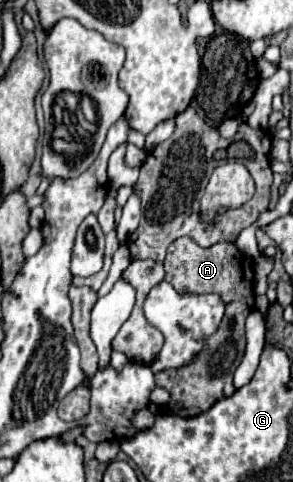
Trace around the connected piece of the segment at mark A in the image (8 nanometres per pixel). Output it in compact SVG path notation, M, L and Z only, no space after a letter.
M184 236L170 244L164 258L164 270L166 270L164 280L170 282L176 290L196 294L216 292L226 304L222 324L218 332L214 332L206 340L202 354L198 354L198 358L190 366L184 366L180 370L164 370L162 374L156 374L156 384L172 394L170 404L164 406L162 412L178 416L196 416L206 412L220 398L234 394L236 390L232 384L232 376L244 358L246 348L244 320L254 308L254 264L252 258L244 256L230 242L218 242L210 248L202 248L192 238Z

